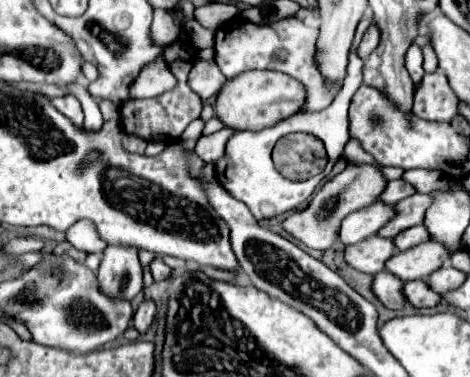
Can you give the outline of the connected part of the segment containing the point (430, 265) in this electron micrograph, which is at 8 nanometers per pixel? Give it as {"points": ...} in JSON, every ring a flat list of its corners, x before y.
{"points":[[429,240,405,252,395,252,395,256,389,258,387,270,403,282,421,280,439,270,447,258,451,258,451,250,441,242]]}

